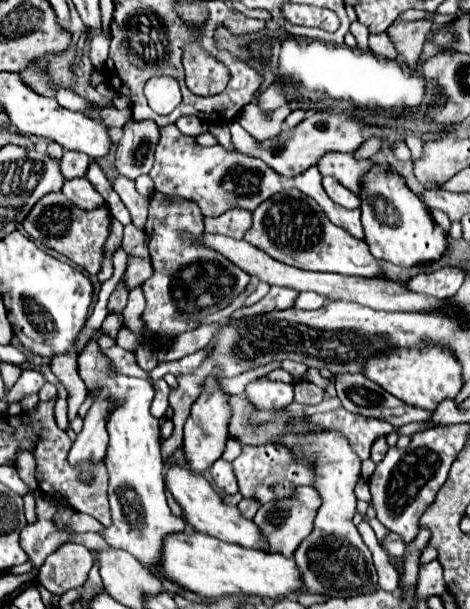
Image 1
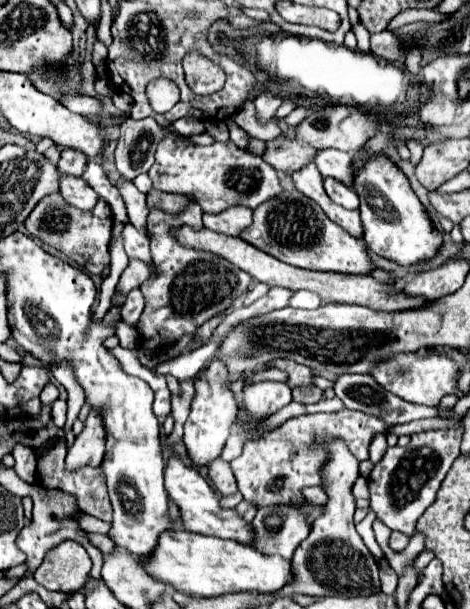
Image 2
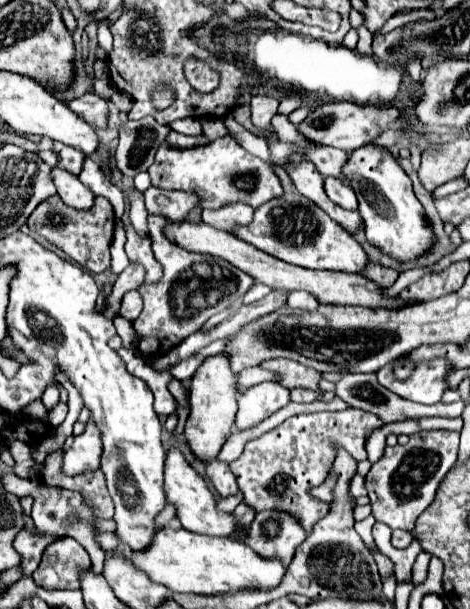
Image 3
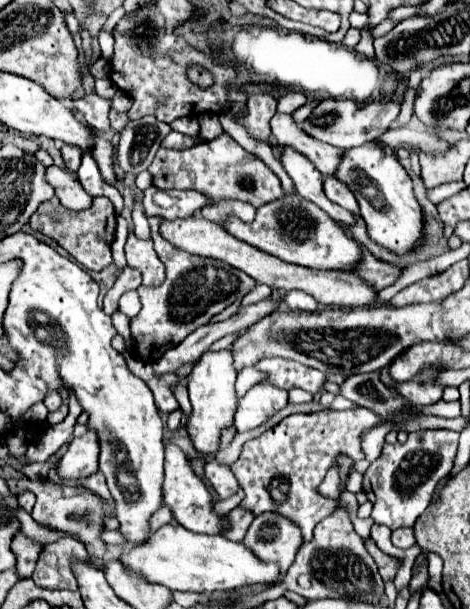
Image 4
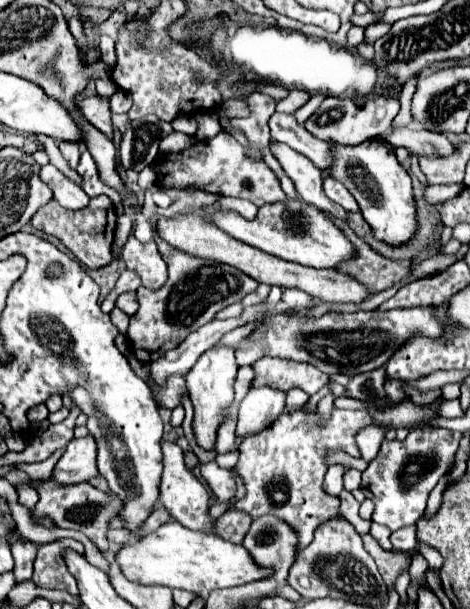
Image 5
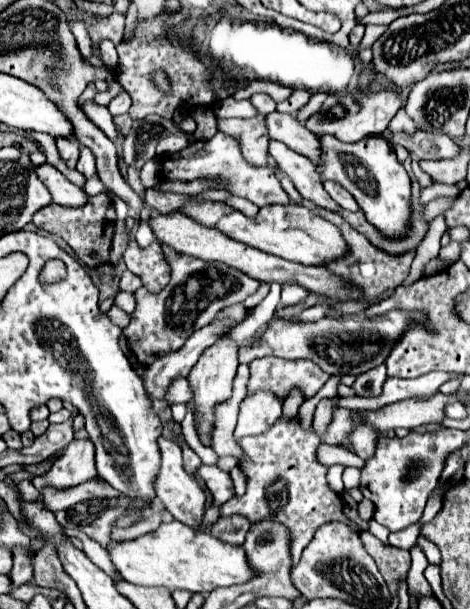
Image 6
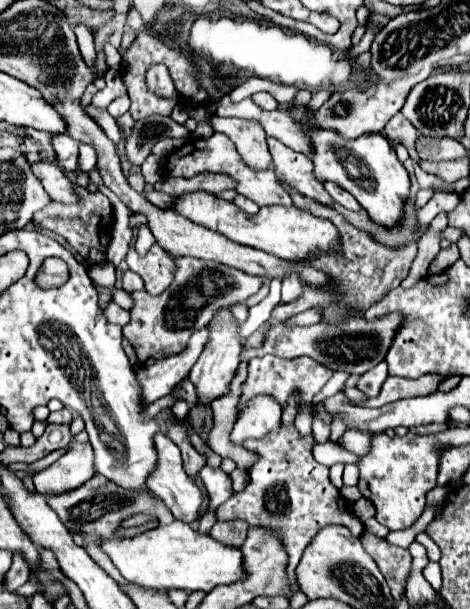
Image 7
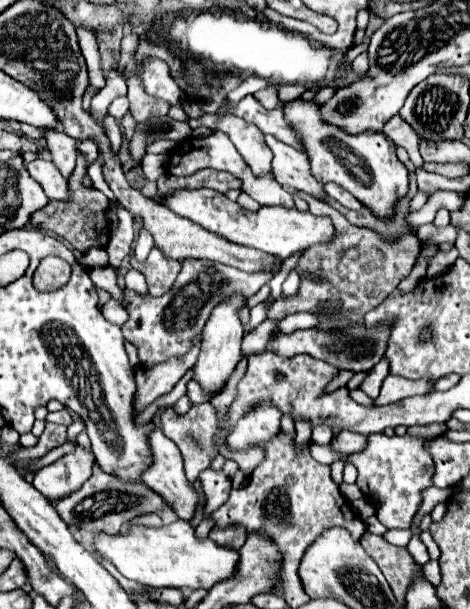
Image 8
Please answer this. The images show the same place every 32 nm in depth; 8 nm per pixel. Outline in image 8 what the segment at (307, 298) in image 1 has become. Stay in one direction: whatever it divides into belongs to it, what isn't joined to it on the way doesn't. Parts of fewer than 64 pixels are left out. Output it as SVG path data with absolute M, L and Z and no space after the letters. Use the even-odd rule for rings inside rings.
M290 272L288 278L284 280L282 284L282 296L288 298L288 296L296 296L298 294L298 288L300 288L300 276L296 272Z

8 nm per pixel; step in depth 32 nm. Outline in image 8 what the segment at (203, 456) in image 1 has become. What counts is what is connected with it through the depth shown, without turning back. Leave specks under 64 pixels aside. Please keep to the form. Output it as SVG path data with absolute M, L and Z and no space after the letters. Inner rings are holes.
M234 296L228 302L222 302L214 308L210 320L206 322L204 328L204 340L202 340L202 352L198 356L198 362L194 364L194 380L200 384L200 388L204 390L204 394L208 396L216 396L224 390L230 374L234 372L236 364L242 358L242 350L240 350L240 342L242 342L242 324L238 320L238 308L242 308L246 304L246 300L242 296Z

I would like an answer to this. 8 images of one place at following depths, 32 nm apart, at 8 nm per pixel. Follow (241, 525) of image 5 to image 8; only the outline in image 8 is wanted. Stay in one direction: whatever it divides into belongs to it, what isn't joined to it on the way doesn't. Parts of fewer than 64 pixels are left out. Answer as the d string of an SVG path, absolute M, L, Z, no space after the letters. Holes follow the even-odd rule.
M234 524L234 526L226 526L226 528L220 528L220 526L214 526L212 532L210 532L210 538L216 540L218 544L226 546L226 548L242 548L244 540L246 540L246 528L240 526L240 524Z

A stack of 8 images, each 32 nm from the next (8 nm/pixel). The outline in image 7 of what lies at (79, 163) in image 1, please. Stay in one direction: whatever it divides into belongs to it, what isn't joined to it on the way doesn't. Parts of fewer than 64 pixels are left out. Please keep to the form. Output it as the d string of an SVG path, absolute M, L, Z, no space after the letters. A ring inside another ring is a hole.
M66 134L66 136L52 136L52 146L54 146L54 150L56 150L58 164L60 164L64 170L68 170L68 172L76 170L78 146L80 146L80 144Z

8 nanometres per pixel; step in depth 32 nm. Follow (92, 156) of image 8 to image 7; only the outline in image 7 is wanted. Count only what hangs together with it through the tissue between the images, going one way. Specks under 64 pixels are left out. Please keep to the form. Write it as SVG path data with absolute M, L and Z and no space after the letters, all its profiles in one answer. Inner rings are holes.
M80 146L80 160L78 160L78 168L84 174L90 174L96 166L96 156L94 156L94 148L88 146Z

